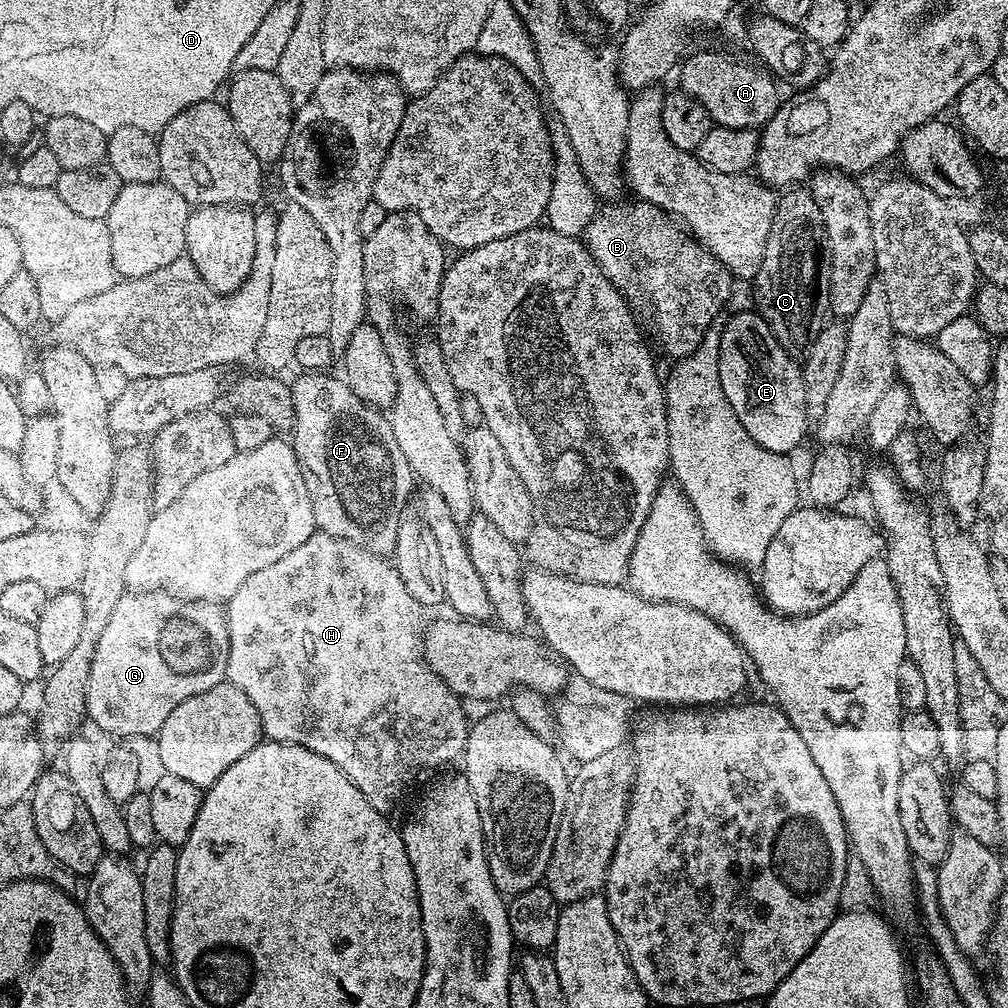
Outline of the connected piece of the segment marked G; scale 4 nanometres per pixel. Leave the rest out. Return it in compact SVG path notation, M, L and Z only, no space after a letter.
M168 590L126 594L122 602L118 602L118 610L114 610L94 650L90 682L86 688L87 719L93 720L102 731L112 736L155 737L166 718L170 718L170 714L174 714L174 710L186 702L186 698L206 694L206 690L214 690L214 686L225 683L229 658L228 618L217 605L185 602Z

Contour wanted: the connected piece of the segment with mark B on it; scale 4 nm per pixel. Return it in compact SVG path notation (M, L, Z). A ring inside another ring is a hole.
M618 202L605 203L582 240L617 291L633 305L648 311L661 350L672 362L679 362L698 350L708 327L721 319L720 311L732 296L734 277L714 253L681 231L660 208L635 203L626 208Z

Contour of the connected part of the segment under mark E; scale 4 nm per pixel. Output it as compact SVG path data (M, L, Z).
M752 310L740 312L725 323L720 339L720 386L733 415L749 438L767 452L788 456L803 442L804 431L810 428L804 383L800 368L792 365L795 363L785 353L768 349L760 341L755 332L756 324L758 316Z

